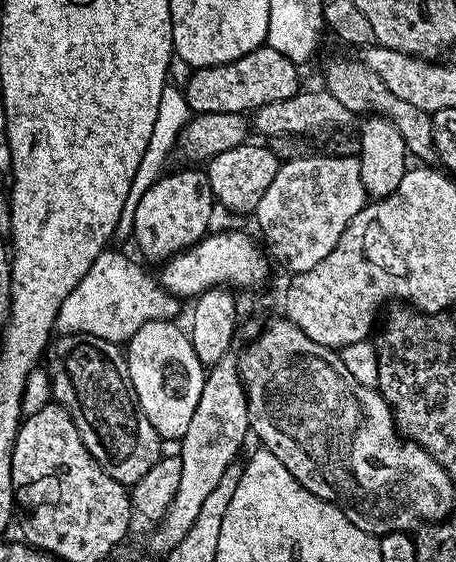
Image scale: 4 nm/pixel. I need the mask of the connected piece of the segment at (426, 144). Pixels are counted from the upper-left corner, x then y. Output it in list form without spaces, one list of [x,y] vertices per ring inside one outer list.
[[[345,58],[331,59],[325,66],[323,86],[354,116],[377,115],[390,121],[402,134],[408,153],[414,159],[434,157],[432,113],[415,108],[415,104],[407,104],[407,100],[395,96],[395,92],[391,92],[391,88],[387,88],[387,84],[383,84],[383,80],[379,80],[379,76],[375,76],[375,72],[363,60],[348,62]]]

